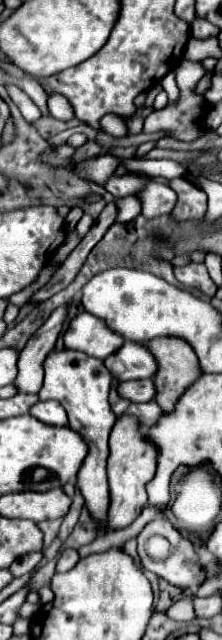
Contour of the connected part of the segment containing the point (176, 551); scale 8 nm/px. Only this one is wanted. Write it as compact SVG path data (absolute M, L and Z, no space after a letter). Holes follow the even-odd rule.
M156 518L152 522L148 522L144 526L144 530L138 534L138 554L140 554L140 560L142 560L142 566L150 572L154 572L156 576L164 578L166 582L170 582L172 586L178 586L178 588L184 588L184 590L192 590L200 584L204 584L206 580L206 572L198 560L198 554L194 552L194 546L188 538L184 538L166 518ZM152 536L164 536L168 542L170 542L170 554L164 558L164 560L156 560L152 558L148 552L146 552L146 542L152 538Z

